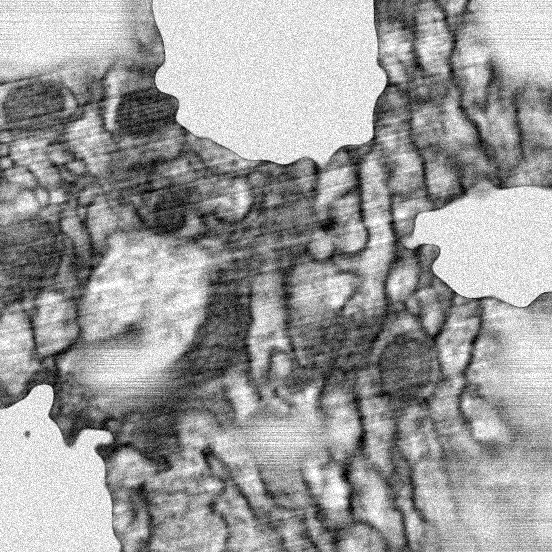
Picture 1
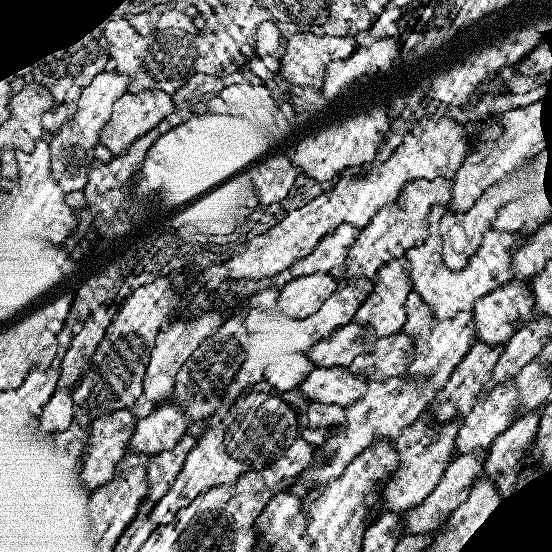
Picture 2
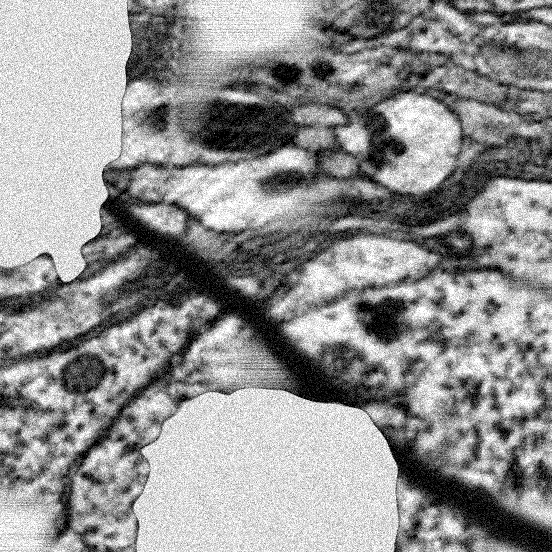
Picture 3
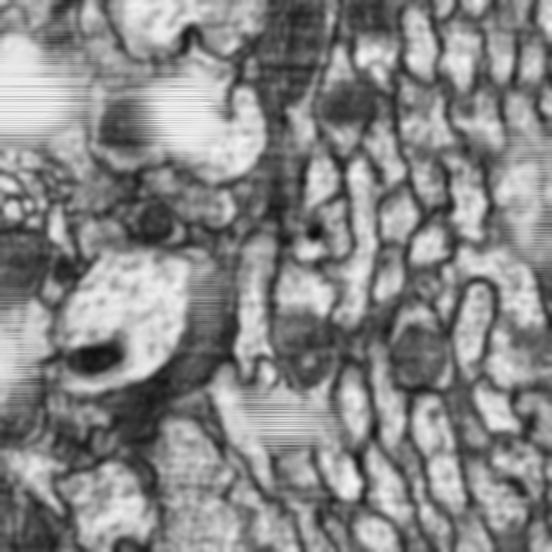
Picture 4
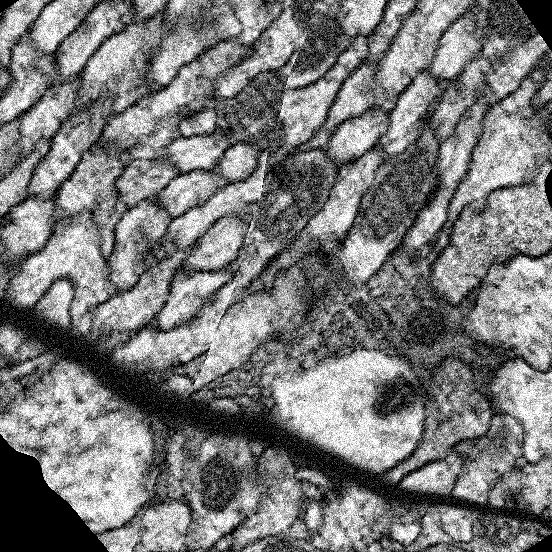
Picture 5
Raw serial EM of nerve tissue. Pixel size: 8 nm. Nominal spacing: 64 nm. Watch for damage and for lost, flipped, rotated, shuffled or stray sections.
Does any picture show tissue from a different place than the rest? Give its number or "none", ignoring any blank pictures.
3

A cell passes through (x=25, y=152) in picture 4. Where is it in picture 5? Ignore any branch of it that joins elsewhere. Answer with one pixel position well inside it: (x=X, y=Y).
(x=314, y=517)

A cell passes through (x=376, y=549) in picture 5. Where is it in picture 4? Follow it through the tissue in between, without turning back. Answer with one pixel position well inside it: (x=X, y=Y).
(x=10, y=187)

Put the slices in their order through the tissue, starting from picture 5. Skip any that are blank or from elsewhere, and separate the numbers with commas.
5, 2, 1, 4

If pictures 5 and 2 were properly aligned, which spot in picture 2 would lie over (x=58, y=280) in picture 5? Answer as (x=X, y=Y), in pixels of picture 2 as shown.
(x=457, y=269)

